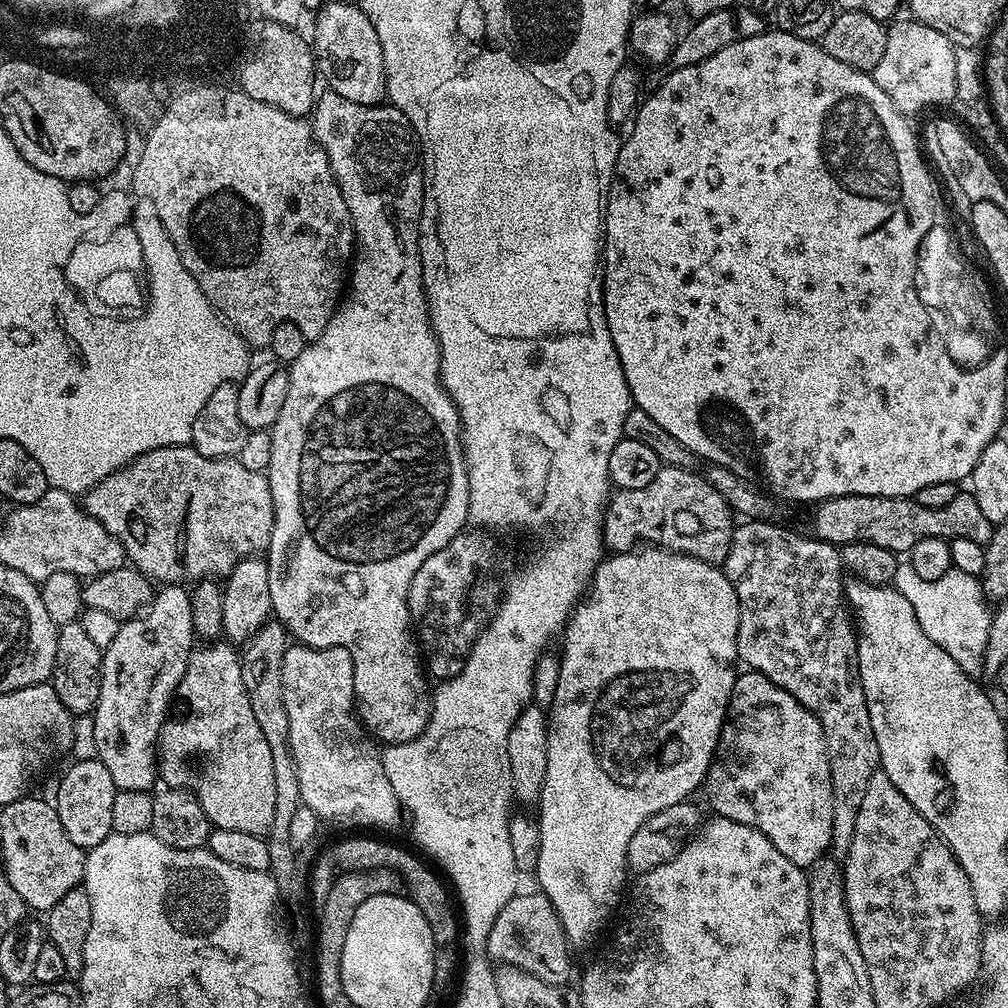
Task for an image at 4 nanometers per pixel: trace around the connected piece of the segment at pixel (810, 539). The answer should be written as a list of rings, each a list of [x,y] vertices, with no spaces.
[[[768,520],[740,523],[733,529],[730,550],[722,565],[740,603],[736,654],[741,665],[753,672],[761,672],[770,678],[770,682],[794,694],[794,698],[798,698],[798,702],[818,718],[828,747],[834,798],[831,851],[843,858],[847,856],[854,838],[854,822],[858,822],[858,806],[862,806],[862,798],[866,798],[866,786],[870,786],[873,774],[880,768],[880,751],[874,738],[874,726],[870,726],[870,710],[860,681],[856,653],[858,632],[844,595],[846,573],[844,563],[840,561],[840,548],[811,534],[799,536]]]

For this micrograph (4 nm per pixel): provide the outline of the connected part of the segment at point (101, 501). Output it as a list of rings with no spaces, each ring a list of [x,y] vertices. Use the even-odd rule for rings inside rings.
[[[190,446],[159,448],[142,454],[137,460],[130,461],[125,468],[119,468],[114,474],[98,482],[90,491],[83,493],[82,507],[84,511],[95,516],[98,522],[102,522],[102,526],[106,526],[106,530],[110,530],[114,538],[118,538],[118,542],[124,547],[127,563],[131,567],[138,569],[149,580],[159,582],[161,585],[183,585],[187,576],[192,582],[227,577],[228,573],[234,570],[234,566],[238,566],[238,562],[242,562],[247,556],[263,553],[267,549],[274,526],[274,502],[270,498],[270,482],[265,473],[246,470],[246,467],[242,466],[236,458],[211,460],[198,454],[198,450]]]

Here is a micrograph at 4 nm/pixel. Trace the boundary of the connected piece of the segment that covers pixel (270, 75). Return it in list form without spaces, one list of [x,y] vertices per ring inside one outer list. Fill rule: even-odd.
[[[264,20],[260,22],[257,28],[252,28],[248,32],[248,37],[243,37],[242,54],[244,52],[244,61],[240,64],[240,82],[238,88],[250,98],[254,98],[263,104],[274,106],[291,116],[301,118],[307,117],[315,109],[318,87],[318,69],[316,67],[316,57],[313,53],[311,43],[304,40],[296,33],[295,27],[287,24],[279,24],[273,20]]]

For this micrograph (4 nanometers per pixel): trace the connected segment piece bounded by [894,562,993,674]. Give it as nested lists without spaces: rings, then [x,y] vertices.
[[[901,562],[896,571],[894,587],[914,606],[918,614],[918,626],[926,630],[930,642],[938,642],[962,670],[976,674],[983,669],[986,654],[986,638],[990,638],[990,622],[993,609],[984,596],[981,581],[962,570],[949,567],[941,571],[936,581],[918,578],[908,562]]]

